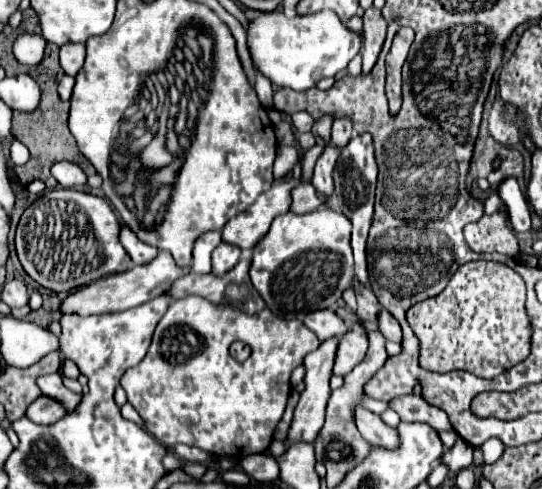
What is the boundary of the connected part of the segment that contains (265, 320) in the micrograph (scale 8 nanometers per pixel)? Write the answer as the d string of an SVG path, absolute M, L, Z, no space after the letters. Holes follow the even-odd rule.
M185 296L185 298L181 298L181 300L175 300L171 306L169 306L169 310L165 312L165 316L159 320L159 324L157 324L157 328L155 328L155 334L153 334L153 342L151 342L151 346L149 346L149 352L147 352L147 356L137 364L137 366L133 366L133 368L129 368L127 370L127 374L121 378L121 386L123 386L123 390L127 392L127 400L133 404L133 408L139 412L139 416L143 418L143 422L145 422L145 430L149 432L149 434L153 434L161 444L165 444L167 448L173 448L175 444L189 444L189 446L197 446L197 444L201 444L201 446L197 446L197 448L201 448L201 450L205 450L205 452L211 452L211 454L215 454L215 456L225 456L225 458L237 458L237 456L251 456L251 454L261 454L261 452L265 452L267 448L269 448L269 444L273 442L273 432L275 432L275 428L277 428L277 424L279 424L279 420L281 420L281 416L283 416L283 412L285 412L285 406L287 406L287 398L289 398L289 394L291 394L291 382L289 382L289 378L291 378L291 372L297 368L297 366L301 366L303 364L303 358L309 354L309 352L313 352L317 346L319 346L321 342L319 342L319 338L301 322L301 320L297 320L297 318L293 318L293 320L287 320L287 318L277 318L269 308L263 308L263 310L259 310L257 314L245 314L239 306L227 306L227 304L211 304L209 300L205 300L205 298L201 298L201 296ZM235 340L243 340L243 342L247 342L249 346L251 346L251 356L245 360L245 362L237 362L235 358L231 358L231 354L229 354L229 346L231 346L231 342L235 342Z

